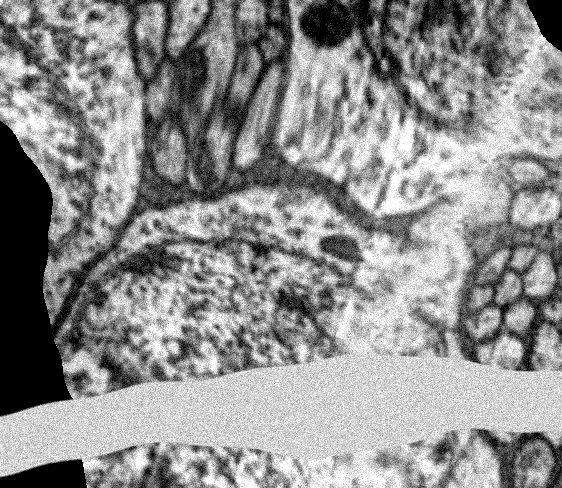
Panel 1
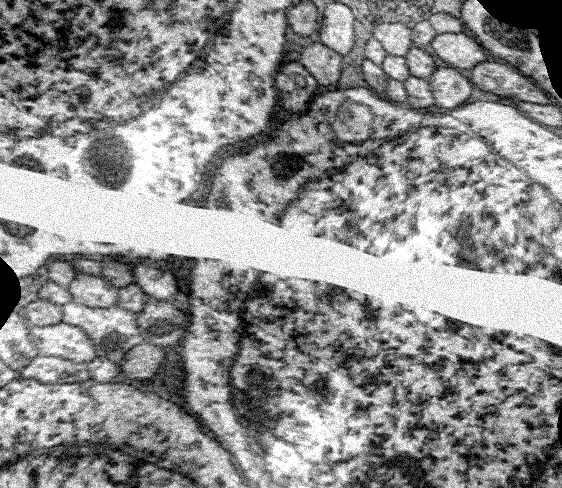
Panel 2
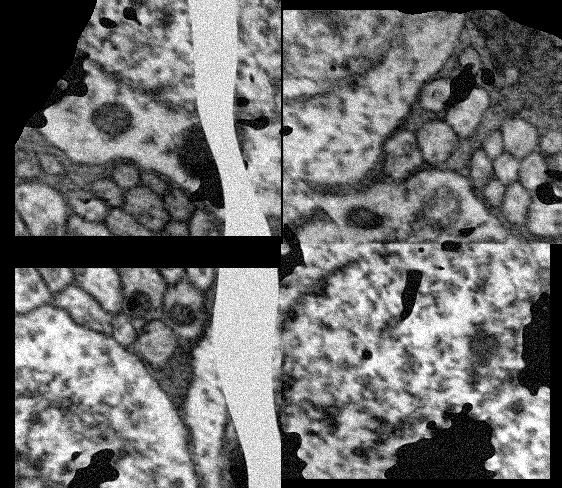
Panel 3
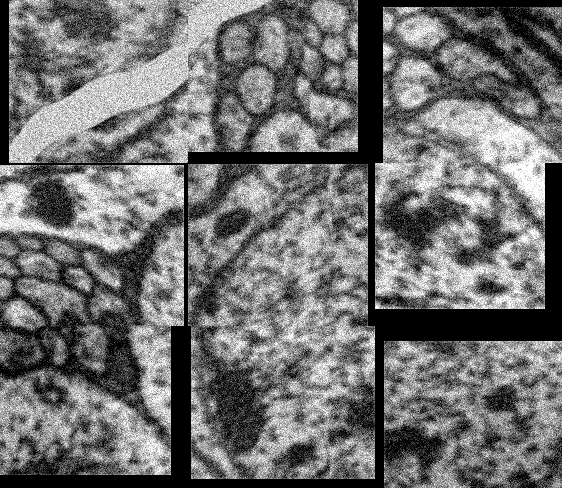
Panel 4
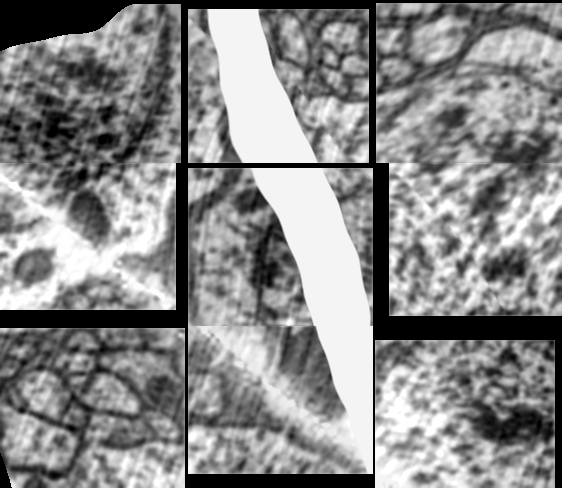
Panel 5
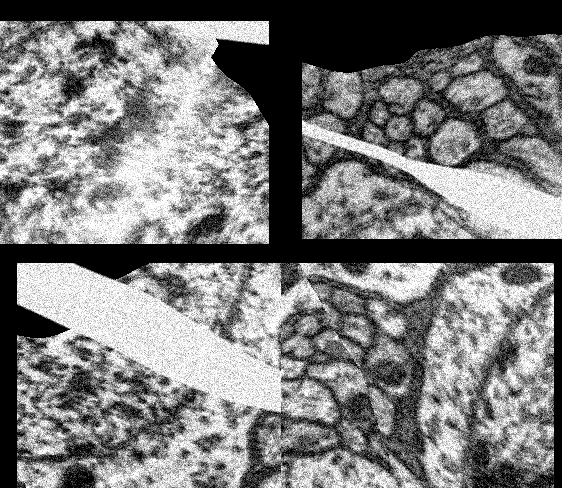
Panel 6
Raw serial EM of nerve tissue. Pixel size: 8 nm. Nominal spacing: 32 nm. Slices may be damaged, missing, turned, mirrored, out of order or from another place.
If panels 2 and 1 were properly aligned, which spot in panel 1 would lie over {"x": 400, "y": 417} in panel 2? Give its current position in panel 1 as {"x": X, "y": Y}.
{"x": 206, "y": 452}

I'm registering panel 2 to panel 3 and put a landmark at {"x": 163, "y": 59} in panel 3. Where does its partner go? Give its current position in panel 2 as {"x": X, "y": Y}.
{"x": 45, "y": 98}

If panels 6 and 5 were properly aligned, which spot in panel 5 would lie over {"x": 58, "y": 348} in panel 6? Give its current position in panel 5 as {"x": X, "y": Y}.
{"x": 17, "y": 98}

